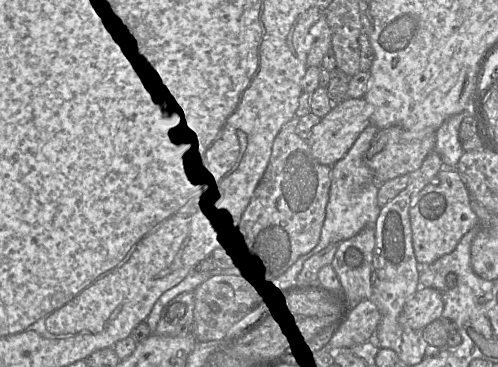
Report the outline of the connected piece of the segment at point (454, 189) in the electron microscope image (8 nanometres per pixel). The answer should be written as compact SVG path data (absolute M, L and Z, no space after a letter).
M443 167L437 175L416 196L410 206L413 249L419 264L431 264L440 257L451 253L462 237L479 223L471 208L471 195L456 167Z

